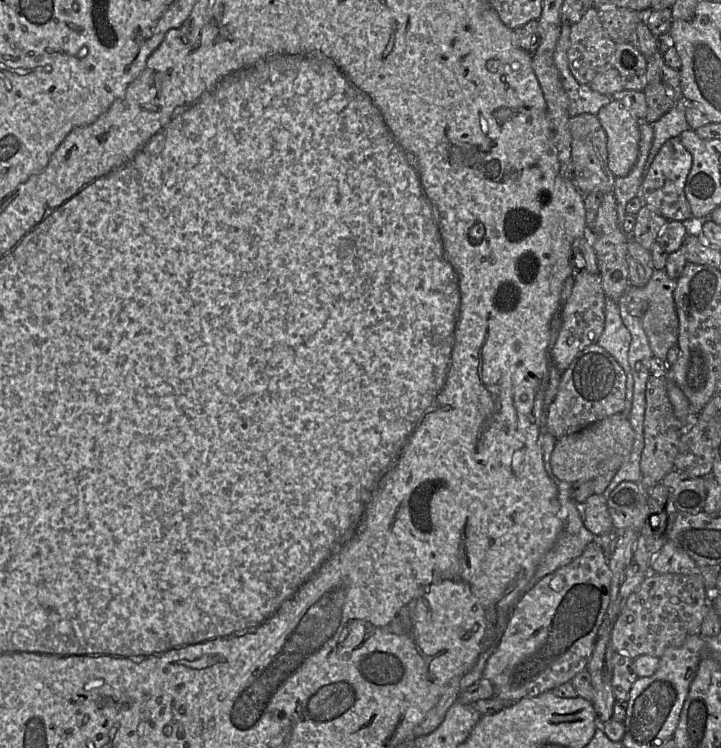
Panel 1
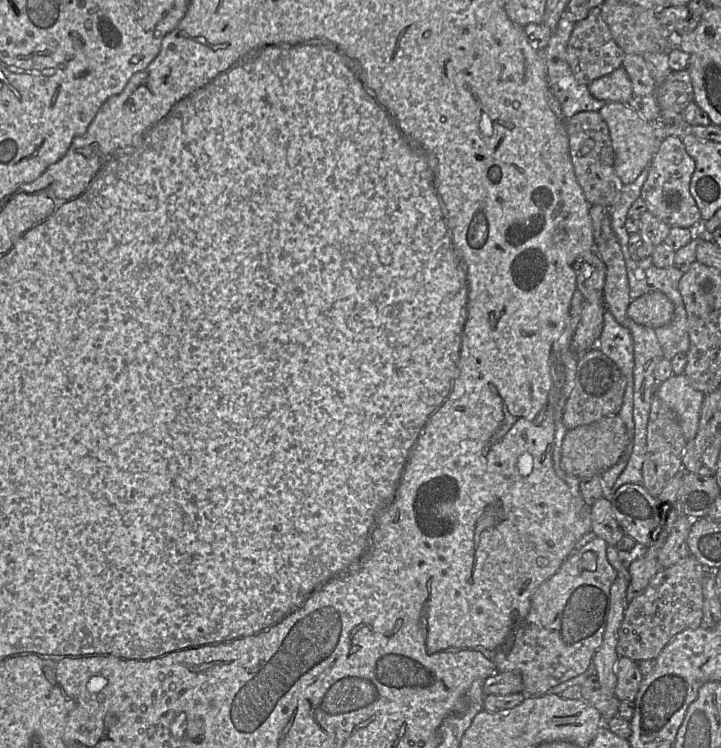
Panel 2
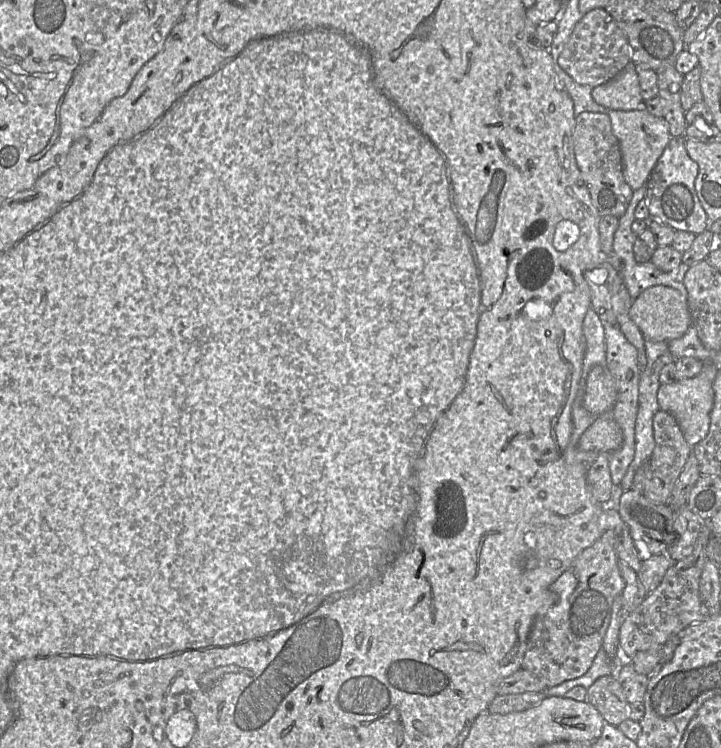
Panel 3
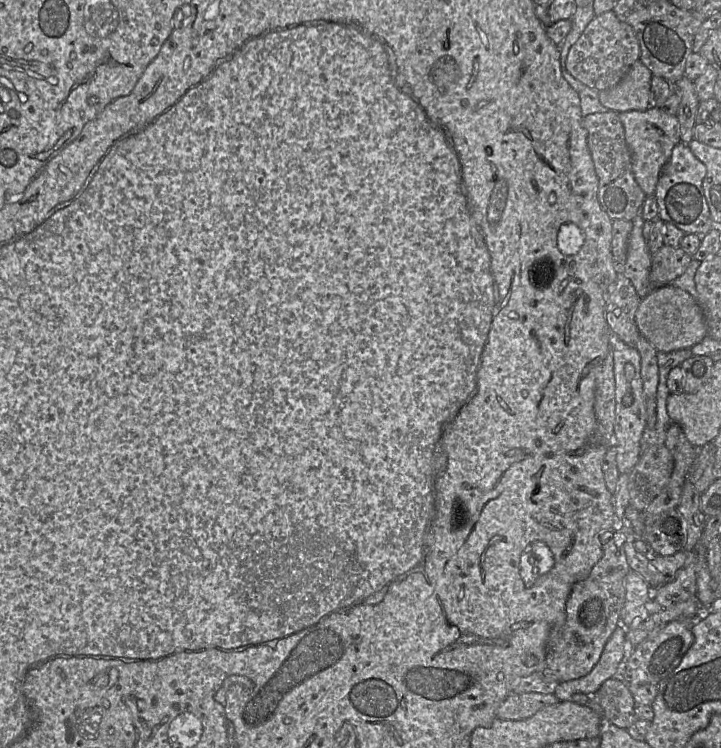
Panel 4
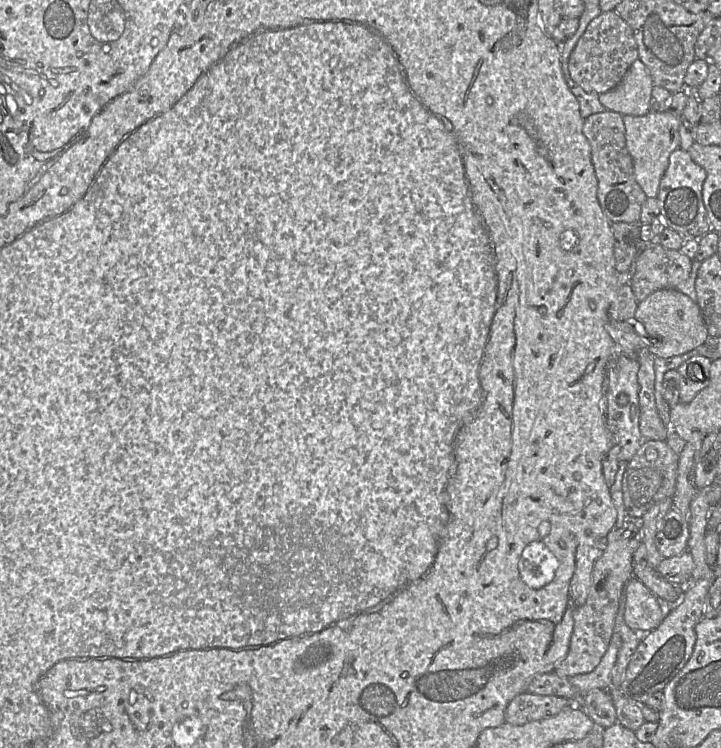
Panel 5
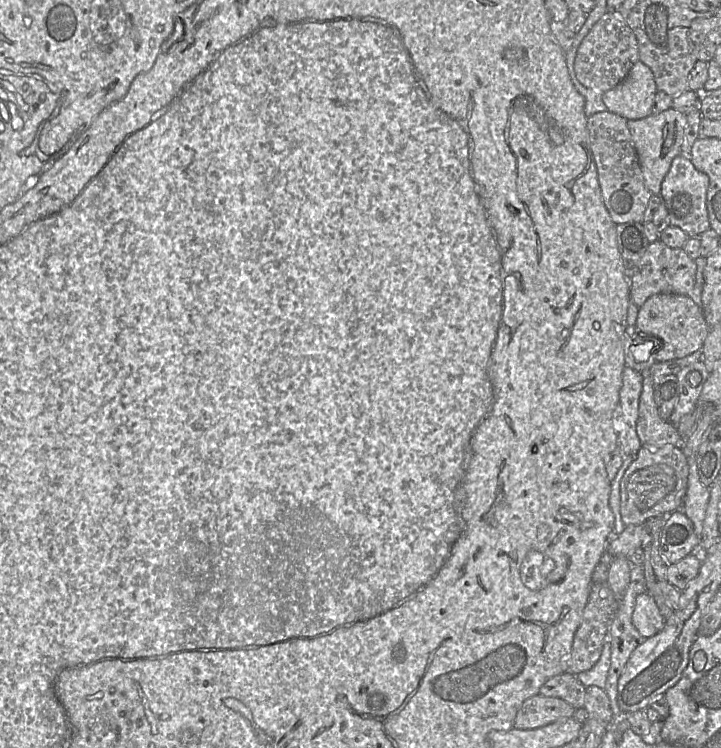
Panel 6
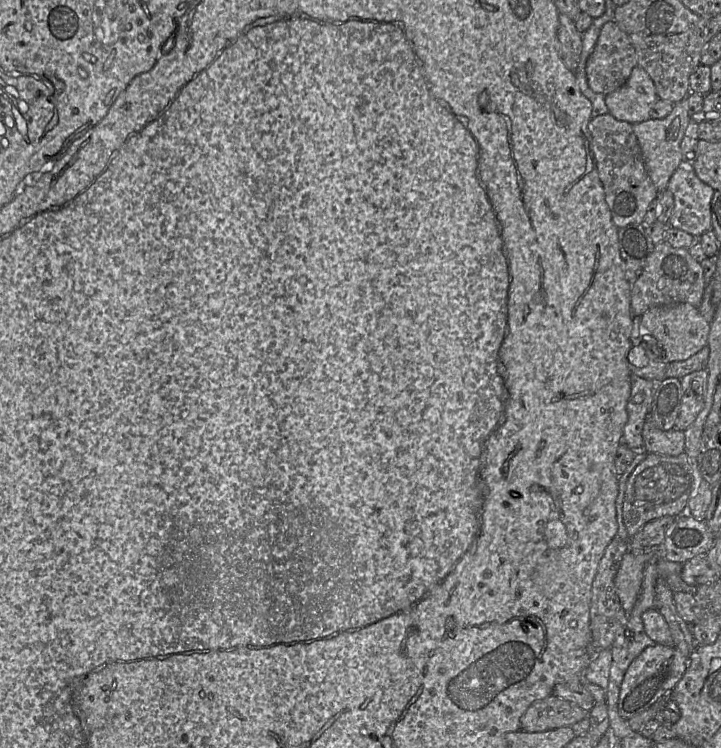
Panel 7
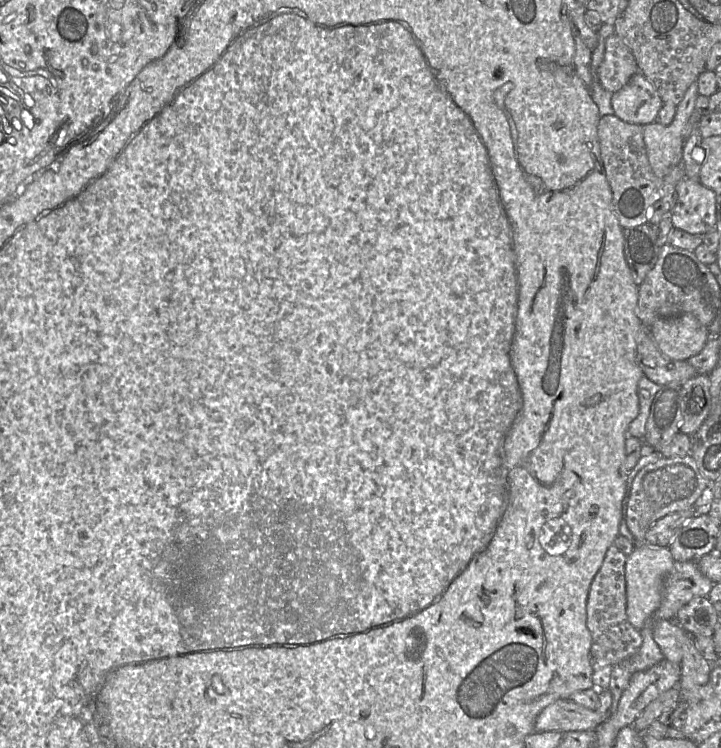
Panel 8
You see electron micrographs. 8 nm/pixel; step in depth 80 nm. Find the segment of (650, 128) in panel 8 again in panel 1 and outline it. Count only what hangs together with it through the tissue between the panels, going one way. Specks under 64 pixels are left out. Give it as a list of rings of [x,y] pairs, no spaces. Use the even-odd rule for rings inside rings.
[[[616,100],[602,107],[596,116],[607,135],[610,171],[616,177],[627,176],[638,158],[642,120]]]

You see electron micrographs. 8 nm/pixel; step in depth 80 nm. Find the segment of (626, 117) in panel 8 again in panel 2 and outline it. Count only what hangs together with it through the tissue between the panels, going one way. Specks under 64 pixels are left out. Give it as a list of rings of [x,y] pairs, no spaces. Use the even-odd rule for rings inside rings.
[[[620,66],[612,73],[593,80],[588,90],[598,100],[628,104],[633,98],[632,85],[626,70]]]

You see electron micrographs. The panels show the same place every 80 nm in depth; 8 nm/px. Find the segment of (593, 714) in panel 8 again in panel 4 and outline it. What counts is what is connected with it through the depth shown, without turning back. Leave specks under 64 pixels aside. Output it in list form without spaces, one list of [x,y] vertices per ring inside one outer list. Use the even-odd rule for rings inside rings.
[[[522,693],[510,694],[498,707],[497,717],[519,721],[532,717],[542,708],[558,703],[554,694]]]

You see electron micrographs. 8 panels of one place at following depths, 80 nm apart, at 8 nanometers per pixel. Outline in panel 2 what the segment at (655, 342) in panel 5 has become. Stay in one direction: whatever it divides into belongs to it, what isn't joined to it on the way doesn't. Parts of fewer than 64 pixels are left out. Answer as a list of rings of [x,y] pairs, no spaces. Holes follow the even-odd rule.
[[[650,291],[631,300],[627,313],[637,324],[656,329],[671,322],[674,304],[664,293]]]

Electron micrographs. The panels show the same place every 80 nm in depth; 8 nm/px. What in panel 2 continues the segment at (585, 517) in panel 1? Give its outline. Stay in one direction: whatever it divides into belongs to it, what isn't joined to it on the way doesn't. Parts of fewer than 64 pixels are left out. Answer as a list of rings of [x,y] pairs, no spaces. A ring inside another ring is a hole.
[[[601,497],[590,506],[592,534],[616,547],[625,535],[614,516],[609,497]]]

